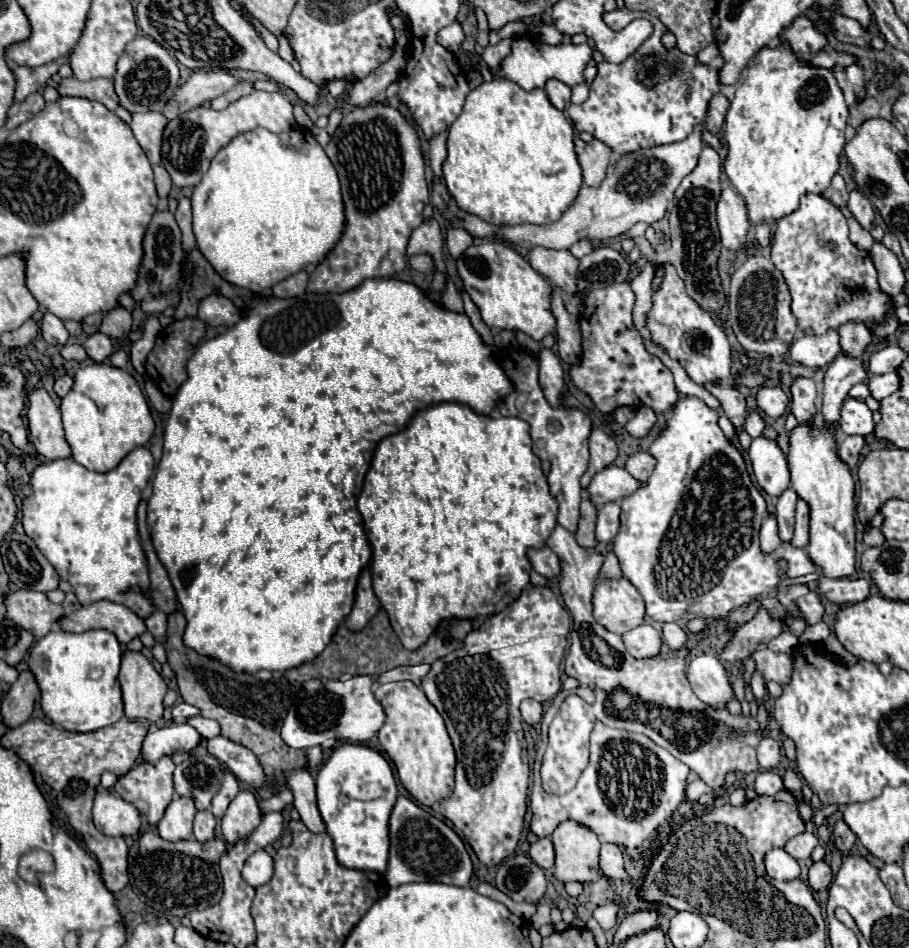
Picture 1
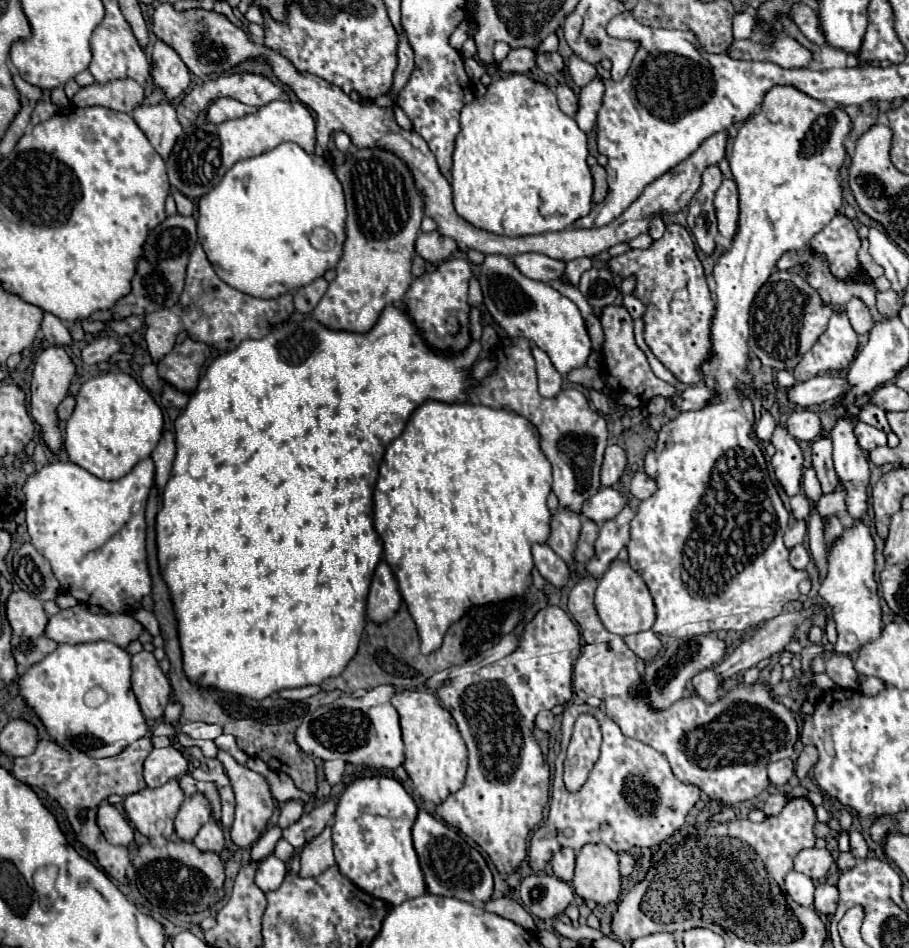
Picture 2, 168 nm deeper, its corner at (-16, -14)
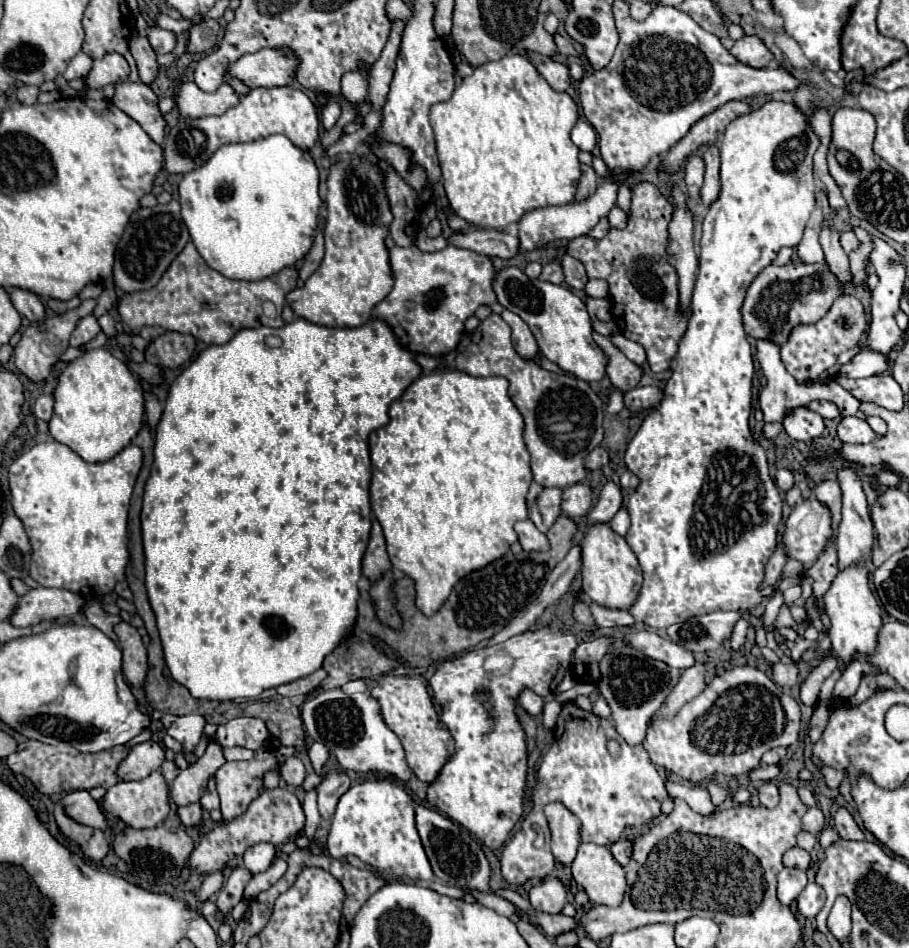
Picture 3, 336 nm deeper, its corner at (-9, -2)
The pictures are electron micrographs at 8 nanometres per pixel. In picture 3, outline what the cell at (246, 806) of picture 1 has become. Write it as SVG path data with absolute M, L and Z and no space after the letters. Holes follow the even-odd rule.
M259 749L249 761L225 763L217 769L215 781L223 819L233 821L245 813L245 807L263 791L263 773L271 769L279 769L271 749Z

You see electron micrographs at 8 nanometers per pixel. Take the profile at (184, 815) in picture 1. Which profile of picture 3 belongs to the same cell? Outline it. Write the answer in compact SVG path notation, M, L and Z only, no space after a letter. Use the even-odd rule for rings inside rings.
M209 741L205 753L195 759L185 771L177 775L177 779L171 783L171 799L175 805L189 805L197 803L207 787L209 777L225 763L223 749L217 741Z

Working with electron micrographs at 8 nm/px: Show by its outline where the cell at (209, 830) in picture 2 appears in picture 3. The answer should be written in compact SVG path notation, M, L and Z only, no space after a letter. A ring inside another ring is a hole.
M189 803L189 807L177 807L177 815L185 827L195 827L201 823L203 809L199 803Z

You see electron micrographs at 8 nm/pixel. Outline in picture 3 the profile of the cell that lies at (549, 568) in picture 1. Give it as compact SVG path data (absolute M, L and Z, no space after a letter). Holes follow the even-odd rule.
M523 519L515 523L515 531L519 537L519 543L525 551L545 551L549 547L545 533L541 533L531 519Z

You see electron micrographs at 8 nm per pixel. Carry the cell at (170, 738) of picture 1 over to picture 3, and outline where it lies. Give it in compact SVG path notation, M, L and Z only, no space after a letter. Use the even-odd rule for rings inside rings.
M157 741L139 743L119 763L117 777L121 781L141 781L151 771L157 771L163 761L165 761L165 751L163 751L163 747Z

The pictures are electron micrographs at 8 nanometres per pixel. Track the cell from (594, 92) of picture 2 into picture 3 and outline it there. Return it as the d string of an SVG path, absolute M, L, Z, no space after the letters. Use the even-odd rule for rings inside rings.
M583 117L577 121L577 125L571 131L571 141L581 149L581 151L593 151L597 145L597 133L591 127L589 121L585 121Z

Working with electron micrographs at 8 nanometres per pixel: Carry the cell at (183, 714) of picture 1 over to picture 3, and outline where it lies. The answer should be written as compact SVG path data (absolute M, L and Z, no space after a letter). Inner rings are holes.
M183 715L167 729L167 733L183 745L183 753L193 753L203 737L205 719L201 715Z

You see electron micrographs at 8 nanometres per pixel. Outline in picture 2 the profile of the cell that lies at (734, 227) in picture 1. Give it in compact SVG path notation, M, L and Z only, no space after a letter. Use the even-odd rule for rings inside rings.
M724 179L720 189L716 191L714 205L716 205L720 235L724 235L728 241L732 241L732 235L736 235L738 217L740 217L738 191L736 191L736 183L732 179Z

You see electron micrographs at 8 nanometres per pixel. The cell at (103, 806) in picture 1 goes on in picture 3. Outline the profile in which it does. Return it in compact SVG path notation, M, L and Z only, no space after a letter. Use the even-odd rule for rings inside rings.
M71 791L65 797L61 797L59 803L65 807L65 813L77 823L97 829L107 827L107 819L99 809L99 803L87 791Z

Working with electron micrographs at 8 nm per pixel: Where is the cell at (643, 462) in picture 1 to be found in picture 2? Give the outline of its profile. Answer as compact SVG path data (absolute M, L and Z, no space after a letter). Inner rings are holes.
M638 471L632 479L632 485L630 485L630 493L638 499L648 499L650 495L656 493L656 481L654 479L648 479L646 471Z

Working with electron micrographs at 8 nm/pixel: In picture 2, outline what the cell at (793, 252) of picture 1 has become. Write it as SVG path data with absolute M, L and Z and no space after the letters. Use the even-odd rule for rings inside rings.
M838 213L820 233L816 233L808 247L818 253L824 255L828 265L830 265L830 273L840 279L852 279L856 283L864 283L868 281L868 275L860 273L860 261L858 261L858 249L860 249L860 237L856 233L854 223Z

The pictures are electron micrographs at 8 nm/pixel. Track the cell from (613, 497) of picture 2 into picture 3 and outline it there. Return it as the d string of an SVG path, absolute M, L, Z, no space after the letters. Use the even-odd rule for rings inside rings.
M571 485L563 491L563 501L561 501L561 515L569 519L579 519L587 515L591 509L591 487L587 485Z

